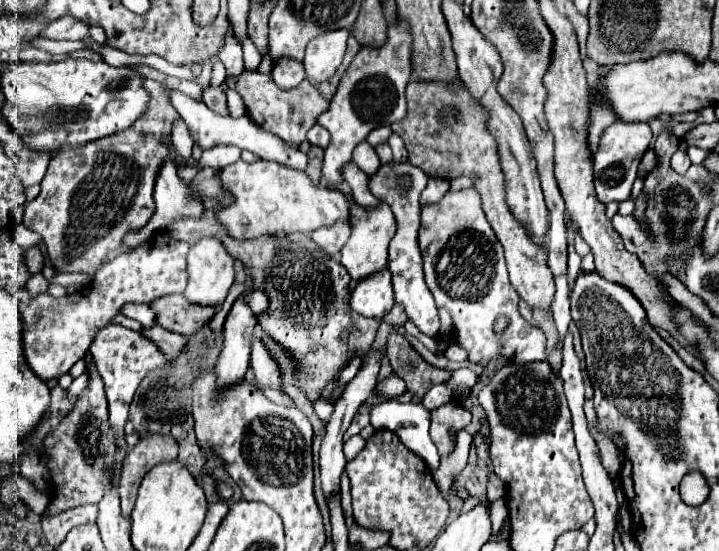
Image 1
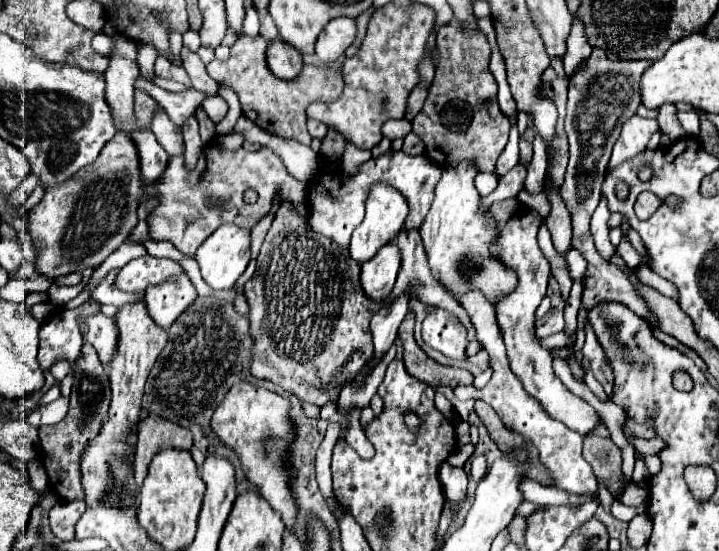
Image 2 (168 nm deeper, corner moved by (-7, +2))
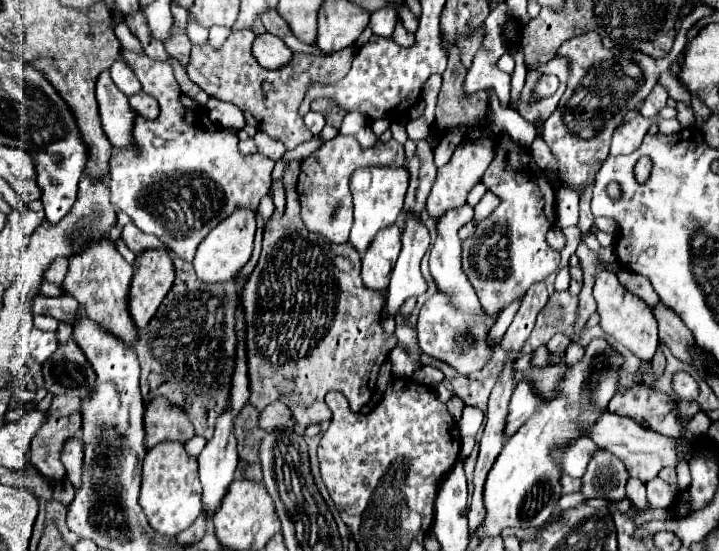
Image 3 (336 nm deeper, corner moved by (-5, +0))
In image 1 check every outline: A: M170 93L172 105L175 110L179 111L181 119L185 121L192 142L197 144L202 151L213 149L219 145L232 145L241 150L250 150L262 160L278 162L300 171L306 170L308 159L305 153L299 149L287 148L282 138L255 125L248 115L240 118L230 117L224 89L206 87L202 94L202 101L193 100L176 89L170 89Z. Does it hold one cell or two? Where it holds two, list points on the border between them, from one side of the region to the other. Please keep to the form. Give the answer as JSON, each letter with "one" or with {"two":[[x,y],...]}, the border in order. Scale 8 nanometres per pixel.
{"A":{"two":[[201,101],[217,113],[229,117]]}}

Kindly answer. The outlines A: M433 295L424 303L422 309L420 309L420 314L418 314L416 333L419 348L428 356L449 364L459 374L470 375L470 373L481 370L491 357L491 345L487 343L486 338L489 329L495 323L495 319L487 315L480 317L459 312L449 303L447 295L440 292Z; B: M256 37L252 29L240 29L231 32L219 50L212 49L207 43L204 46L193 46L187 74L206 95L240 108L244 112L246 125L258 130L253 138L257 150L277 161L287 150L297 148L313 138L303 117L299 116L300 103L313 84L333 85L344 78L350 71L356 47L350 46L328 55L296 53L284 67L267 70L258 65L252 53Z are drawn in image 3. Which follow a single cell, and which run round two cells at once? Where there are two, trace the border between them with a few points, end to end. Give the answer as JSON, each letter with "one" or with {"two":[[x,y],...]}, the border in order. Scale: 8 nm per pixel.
{"A":"one","B":{"two":[[258,131],[263,131],[277,139],[287,149]]}}

